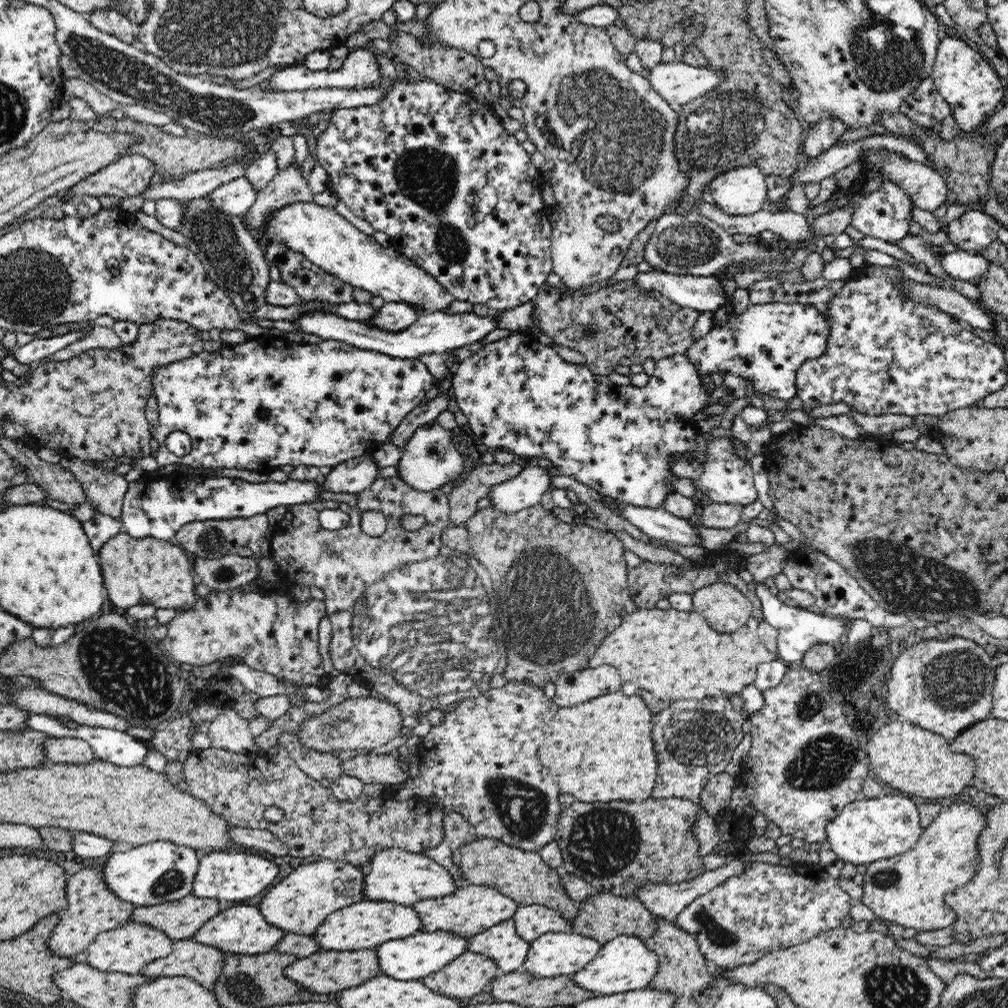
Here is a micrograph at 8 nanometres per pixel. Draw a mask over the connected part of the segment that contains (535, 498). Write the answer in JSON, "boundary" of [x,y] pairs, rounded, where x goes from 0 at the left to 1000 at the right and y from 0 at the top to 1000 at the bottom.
{"boundary":[[[522,457],[514,472],[486,482],[482,493],[492,507],[509,511],[536,499],[538,490],[545,485],[544,476],[544,467],[540,461],[530,462]]]}

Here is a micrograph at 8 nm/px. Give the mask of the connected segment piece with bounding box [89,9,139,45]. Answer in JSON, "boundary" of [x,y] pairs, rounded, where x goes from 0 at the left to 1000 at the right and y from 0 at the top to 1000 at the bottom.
{"boundary":[[[98,10],[88,14],[90,23],[101,32],[116,36],[119,40],[130,45],[136,45],[138,26],[113,10]]]}

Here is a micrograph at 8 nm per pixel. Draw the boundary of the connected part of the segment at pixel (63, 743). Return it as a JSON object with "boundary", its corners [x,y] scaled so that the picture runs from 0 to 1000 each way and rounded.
{"boundary":[[[54,732],[45,736],[46,753],[51,758],[89,758],[94,751],[88,736],[80,732]]]}

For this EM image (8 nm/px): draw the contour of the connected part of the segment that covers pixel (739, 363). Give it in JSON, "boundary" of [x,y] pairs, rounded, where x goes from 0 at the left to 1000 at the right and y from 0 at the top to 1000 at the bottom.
{"boundary":[[[772,301],[745,302],[734,313],[728,314],[724,312],[722,319],[714,325],[706,324],[704,329],[690,338],[680,349],[680,352],[688,361],[693,371],[702,369],[725,369],[738,375],[744,382],[749,383],[754,391],[764,392],[768,395],[785,397],[790,394],[790,368],[794,361],[800,357],[805,357],[808,353],[813,353],[815,347],[819,345],[821,337],[821,322],[817,318],[817,312],[806,304],[799,304],[796,301]]]}

